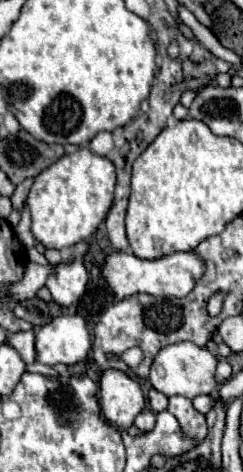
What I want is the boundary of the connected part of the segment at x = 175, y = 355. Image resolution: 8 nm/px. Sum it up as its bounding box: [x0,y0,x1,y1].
[150,342,218,398]

